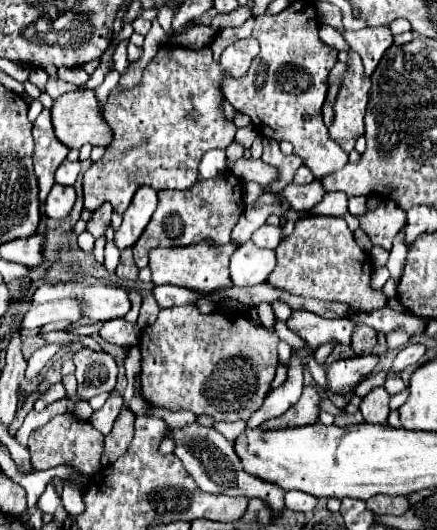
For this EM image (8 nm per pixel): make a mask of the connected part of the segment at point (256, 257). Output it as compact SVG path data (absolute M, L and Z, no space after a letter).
M253 241L243 243L231 257L231 279L237 287L265 283L275 269L275 251L261 249Z

